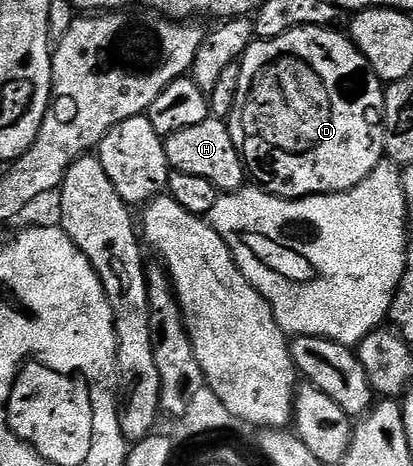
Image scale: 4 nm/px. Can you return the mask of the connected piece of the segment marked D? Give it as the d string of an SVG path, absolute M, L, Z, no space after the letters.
M301 26L284 32L272 40L255 40L240 59L240 88L236 92L236 104L228 119L230 135L238 149L238 155L245 164L249 177L254 178L259 187L267 194L278 198L309 198L312 194L343 194L356 184L365 180L384 160L386 153L386 92L380 88L380 79L376 72L364 60L364 56L350 41L345 33L337 34L337 29L325 26Z

